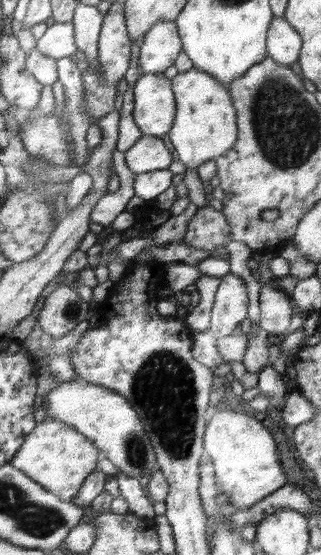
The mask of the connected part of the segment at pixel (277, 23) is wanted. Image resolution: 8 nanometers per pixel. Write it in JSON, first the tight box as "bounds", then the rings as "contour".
{"bounds":[268,17,303,65],"contour":[[[275,17],[268,29],[269,57],[279,65],[295,63],[300,57],[299,49],[303,49],[303,38],[299,34],[285,17]]]}

